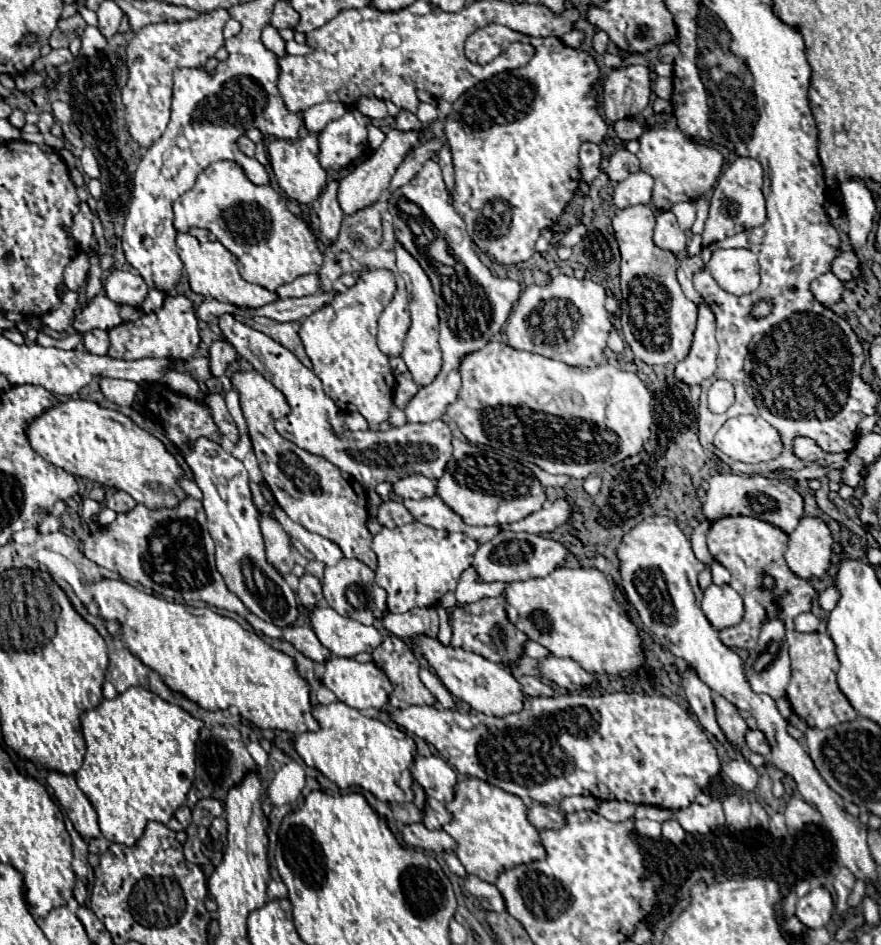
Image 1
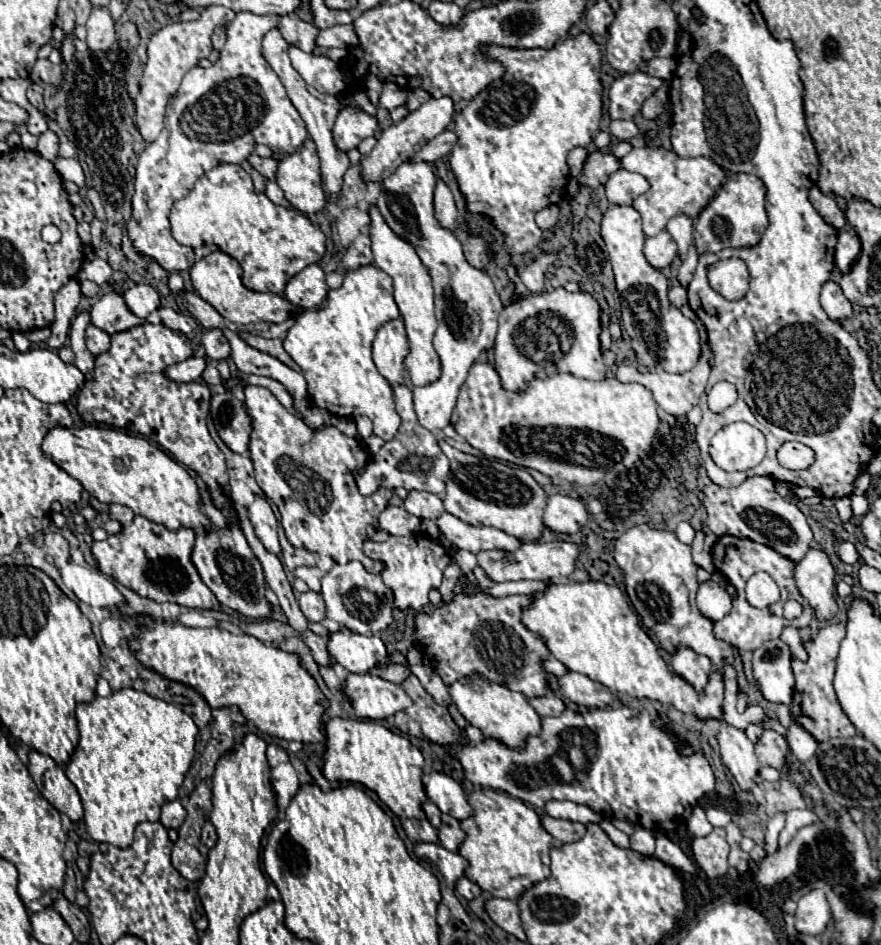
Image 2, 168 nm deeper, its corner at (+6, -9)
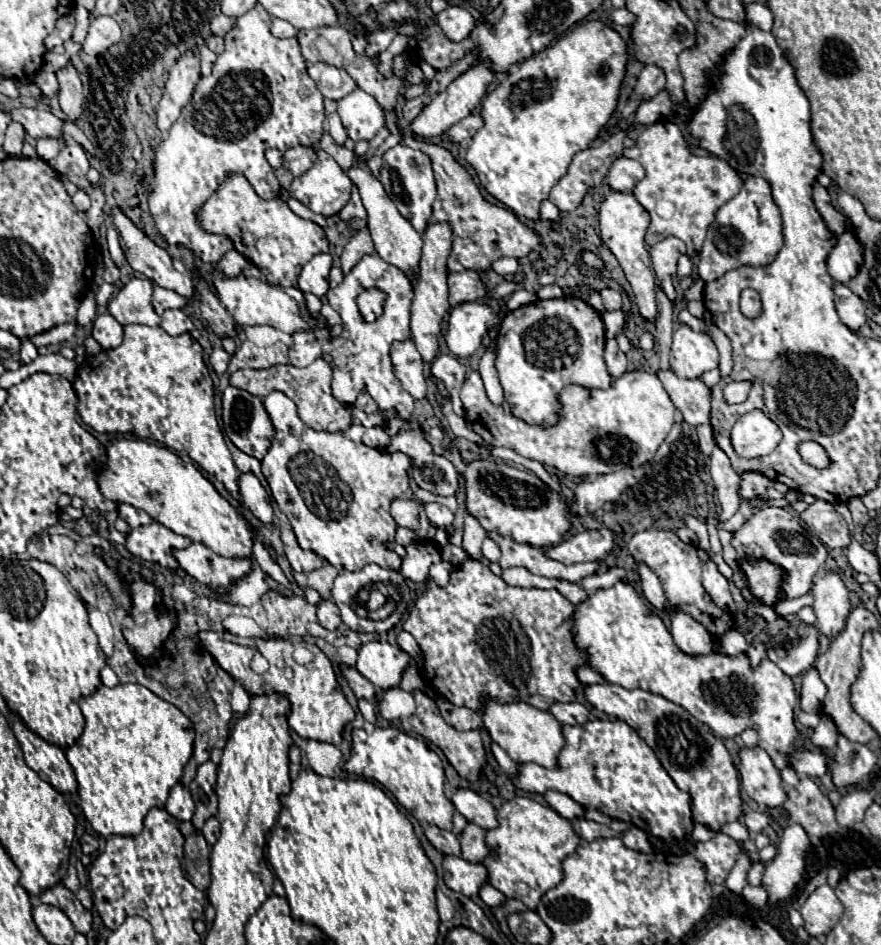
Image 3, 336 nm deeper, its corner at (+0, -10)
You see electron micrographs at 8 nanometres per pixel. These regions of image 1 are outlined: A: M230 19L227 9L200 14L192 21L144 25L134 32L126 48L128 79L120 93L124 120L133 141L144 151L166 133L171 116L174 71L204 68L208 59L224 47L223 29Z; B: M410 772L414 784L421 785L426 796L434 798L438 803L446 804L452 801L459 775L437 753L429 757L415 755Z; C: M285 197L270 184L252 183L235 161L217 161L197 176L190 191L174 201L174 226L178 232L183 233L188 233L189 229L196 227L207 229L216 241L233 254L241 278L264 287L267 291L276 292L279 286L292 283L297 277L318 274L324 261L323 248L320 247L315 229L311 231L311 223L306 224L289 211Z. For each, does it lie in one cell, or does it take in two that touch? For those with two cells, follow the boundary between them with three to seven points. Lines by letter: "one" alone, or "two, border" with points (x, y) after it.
A: one
B: one
C: one

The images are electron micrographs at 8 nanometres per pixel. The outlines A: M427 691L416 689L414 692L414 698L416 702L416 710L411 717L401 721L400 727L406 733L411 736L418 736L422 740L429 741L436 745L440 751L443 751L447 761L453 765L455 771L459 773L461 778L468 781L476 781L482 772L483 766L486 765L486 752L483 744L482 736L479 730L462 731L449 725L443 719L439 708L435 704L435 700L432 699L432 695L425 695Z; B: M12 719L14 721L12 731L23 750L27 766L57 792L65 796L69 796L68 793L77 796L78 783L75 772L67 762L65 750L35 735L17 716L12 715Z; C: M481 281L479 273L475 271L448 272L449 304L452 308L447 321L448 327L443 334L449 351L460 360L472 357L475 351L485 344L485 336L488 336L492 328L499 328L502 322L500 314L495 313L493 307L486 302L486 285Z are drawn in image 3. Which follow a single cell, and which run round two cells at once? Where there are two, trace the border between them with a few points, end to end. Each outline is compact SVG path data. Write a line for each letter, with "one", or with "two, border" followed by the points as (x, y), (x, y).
A: one
B: one
C: two, border (484, 299), (466, 300), (452, 306)

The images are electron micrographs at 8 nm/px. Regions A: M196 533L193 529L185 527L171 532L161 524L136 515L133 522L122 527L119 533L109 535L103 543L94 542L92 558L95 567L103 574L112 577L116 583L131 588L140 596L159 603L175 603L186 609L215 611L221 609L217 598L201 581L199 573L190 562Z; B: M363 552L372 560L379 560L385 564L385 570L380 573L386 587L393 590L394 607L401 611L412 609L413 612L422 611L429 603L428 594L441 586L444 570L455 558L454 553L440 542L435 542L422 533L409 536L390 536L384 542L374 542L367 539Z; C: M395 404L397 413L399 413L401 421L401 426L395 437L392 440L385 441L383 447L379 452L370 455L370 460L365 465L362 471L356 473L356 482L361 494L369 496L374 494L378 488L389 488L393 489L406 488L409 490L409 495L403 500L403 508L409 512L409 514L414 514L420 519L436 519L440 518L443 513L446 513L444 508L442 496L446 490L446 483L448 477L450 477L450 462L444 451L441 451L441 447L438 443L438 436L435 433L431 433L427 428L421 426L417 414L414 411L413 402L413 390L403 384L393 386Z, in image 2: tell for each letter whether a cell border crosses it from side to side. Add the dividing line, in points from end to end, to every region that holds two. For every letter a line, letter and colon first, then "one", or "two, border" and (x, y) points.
A: one
B: one
C: two, border (409, 491), (412, 489), (431, 491), (441, 496)

